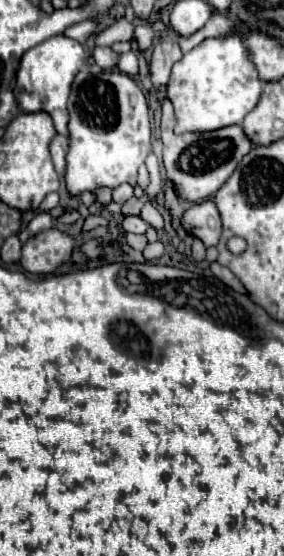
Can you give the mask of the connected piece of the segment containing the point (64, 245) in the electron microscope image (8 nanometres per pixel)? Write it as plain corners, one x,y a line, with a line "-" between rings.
50,228
24,244
20,264
30,274
52,274
58,266
72,258
74,246
76,242
70,234

